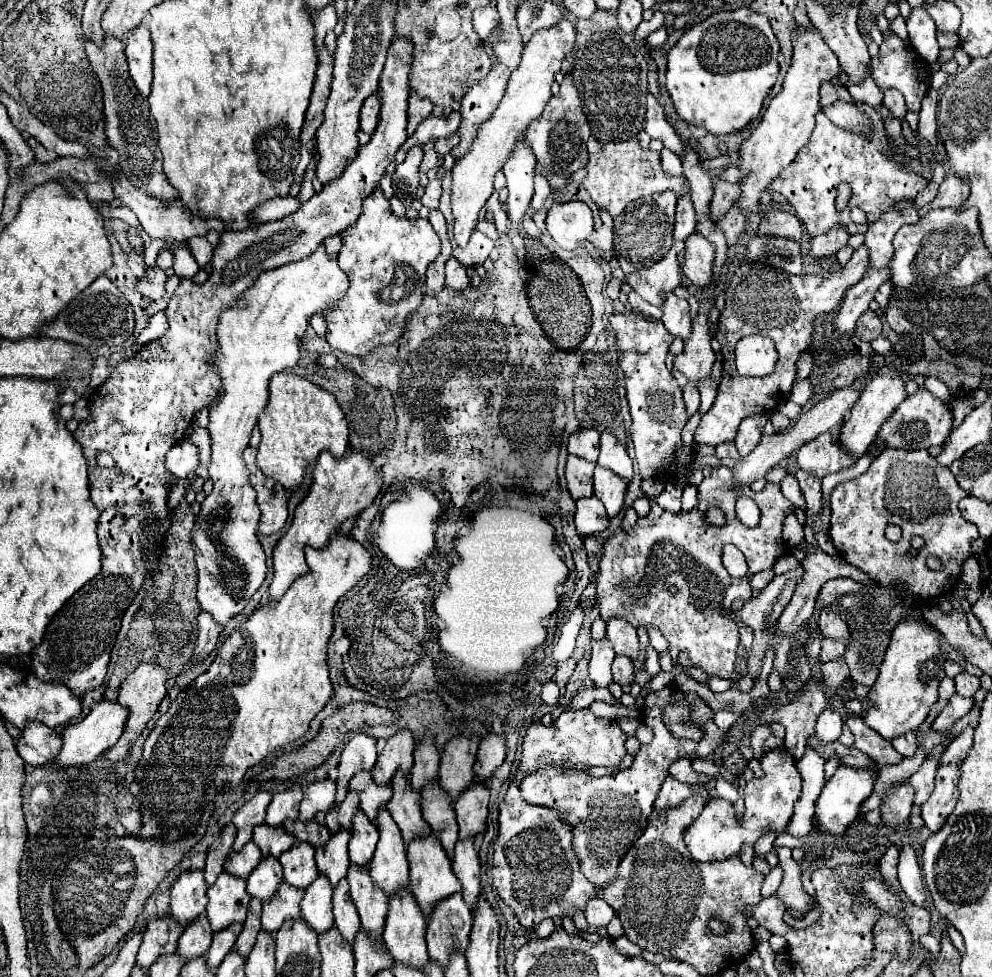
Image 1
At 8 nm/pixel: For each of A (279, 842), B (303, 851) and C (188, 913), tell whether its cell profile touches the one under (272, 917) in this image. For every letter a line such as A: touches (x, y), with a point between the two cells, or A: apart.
A: apart
B: touches (292, 887)
C: apart

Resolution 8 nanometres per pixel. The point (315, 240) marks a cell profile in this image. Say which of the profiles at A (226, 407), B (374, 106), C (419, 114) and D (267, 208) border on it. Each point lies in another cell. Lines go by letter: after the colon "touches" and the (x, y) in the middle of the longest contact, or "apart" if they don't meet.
A: touches (236, 303)
B: touches (379, 112)
C: touches (406, 114)
D: touches (278, 219)

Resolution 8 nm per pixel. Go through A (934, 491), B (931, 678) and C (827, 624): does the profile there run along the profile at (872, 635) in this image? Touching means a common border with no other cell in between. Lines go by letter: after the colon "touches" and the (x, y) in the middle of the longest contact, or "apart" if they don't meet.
A: touches (895, 588)
B: touches (884, 654)
C: touches (843, 619)

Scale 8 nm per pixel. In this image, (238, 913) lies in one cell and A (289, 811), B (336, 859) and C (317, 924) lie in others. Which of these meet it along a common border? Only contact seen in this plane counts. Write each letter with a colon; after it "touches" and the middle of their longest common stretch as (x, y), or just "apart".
A: apart
B: apart
C: apart

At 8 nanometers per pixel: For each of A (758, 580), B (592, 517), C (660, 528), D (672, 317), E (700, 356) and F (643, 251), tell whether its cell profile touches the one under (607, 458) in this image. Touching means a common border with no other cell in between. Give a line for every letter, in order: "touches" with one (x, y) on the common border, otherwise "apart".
A: apart
B: apart
C: apart
D: apart
E: apart
F: apart

